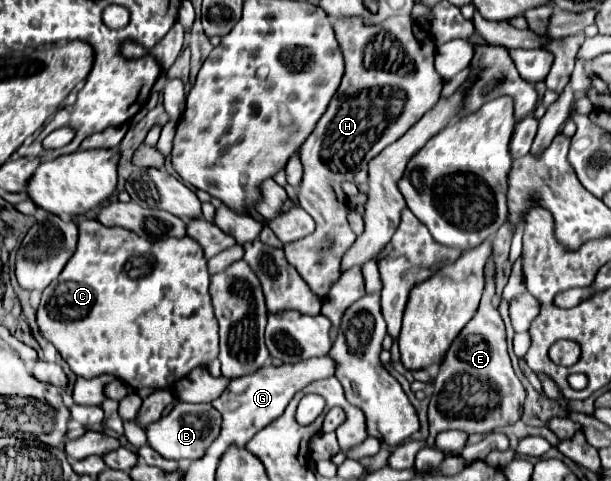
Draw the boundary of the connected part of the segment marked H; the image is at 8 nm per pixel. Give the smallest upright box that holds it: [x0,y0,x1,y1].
[283,16,443,298]

